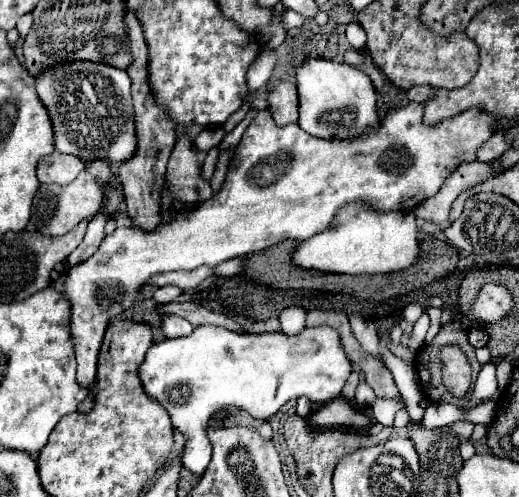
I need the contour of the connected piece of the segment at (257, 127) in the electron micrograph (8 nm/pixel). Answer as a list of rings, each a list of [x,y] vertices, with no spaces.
[[[410,102],[404,108],[388,110],[386,116],[380,120],[380,128],[368,128],[368,132],[364,132],[364,136],[356,136],[356,140],[324,140],[310,136],[298,124],[278,128],[268,110],[258,112],[238,146],[238,164],[234,164],[228,170],[228,176],[216,196],[212,196],[192,214],[178,216],[176,220],[160,224],[154,232],[144,232],[136,226],[116,228],[110,236],[104,238],[104,242],[90,260],[68,270],[64,296],[72,302],[70,326],[78,360],[76,380],[80,386],[88,388],[88,398],[80,404],[78,412],[86,414],[94,406],[98,350],[102,346],[102,338],[110,320],[116,314],[122,314],[128,308],[132,308],[134,296],[150,276],[170,270],[194,270],[202,264],[218,266],[220,262],[270,248],[288,238],[308,240],[314,234],[328,230],[332,226],[334,214],[354,200],[364,200],[378,210],[410,212],[422,200],[432,198],[440,190],[442,182],[460,164],[476,160],[478,148],[494,134],[494,124],[494,116],[484,116],[484,112],[468,108],[468,112],[464,112],[462,116],[454,116],[452,120],[444,120],[436,126],[430,126],[424,124],[422,104]]]

